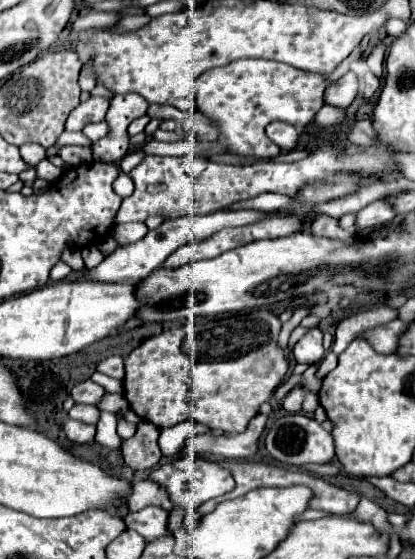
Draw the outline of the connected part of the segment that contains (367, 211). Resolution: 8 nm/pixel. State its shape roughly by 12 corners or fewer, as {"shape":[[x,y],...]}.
{"shape":[[379,199],[357,213],[357,229],[377,229],[395,217]]}

